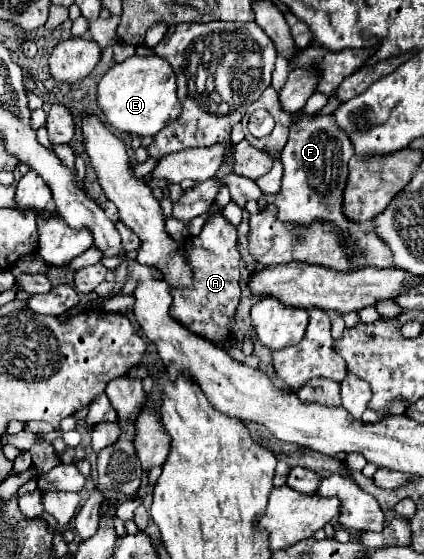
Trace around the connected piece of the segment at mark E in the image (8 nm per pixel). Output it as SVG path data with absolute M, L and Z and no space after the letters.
M131 56L121 64L115 64L99 82L97 102L107 122L119 132L137 136L155 136L161 128L175 122L181 116L181 102L177 98L175 72L167 60L159 56Z

